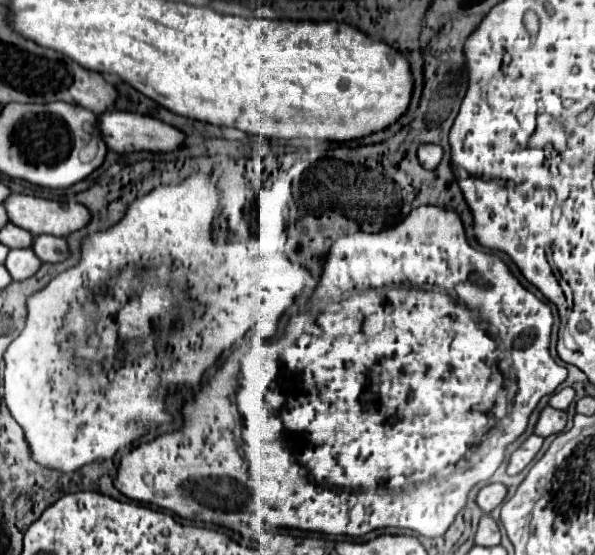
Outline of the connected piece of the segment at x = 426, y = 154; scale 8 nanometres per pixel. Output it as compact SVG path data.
M422 145L418 149L418 159L420 159L422 167L424 169L430 169L430 171L434 171L440 165L442 155L444 155L444 151L438 145Z

